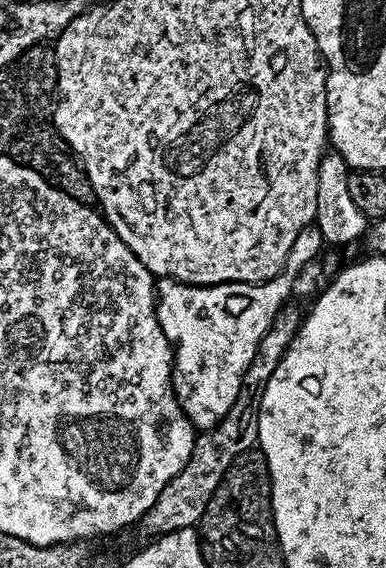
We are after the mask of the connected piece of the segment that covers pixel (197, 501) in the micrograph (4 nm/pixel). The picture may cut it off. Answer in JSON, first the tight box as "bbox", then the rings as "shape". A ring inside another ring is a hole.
{"bbox":[139,298,306,538],"shape":[[[289,298],[284,301],[284,307],[280,313],[272,319],[272,325],[266,330],[266,334],[260,339],[258,350],[242,377],[242,386],[238,390],[238,398],[234,398],[234,406],[222,418],[222,422],[215,424],[213,428],[201,431],[188,456],[188,461],[181,466],[180,472],[173,471],[169,475],[166,486],[162,486],[162,494],[146,510],[146,514],[140,517],[139,527],[144,527],[149,532],[149,537],[159,538],[177,532],[183,528],[196,528],[199,525],[202,514],[226,470],[242,453],[255,449],[258,444],[258,414],[260,413],[260,399],[264,393],[266,382],[278,370],[278,362],[286,354],[290,342],[298,334],[301,322],[304,321],[306,312],[296,298]]]}

